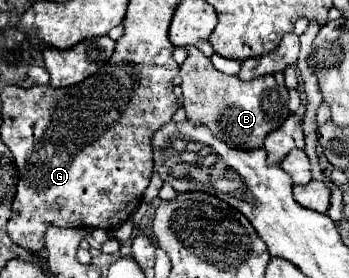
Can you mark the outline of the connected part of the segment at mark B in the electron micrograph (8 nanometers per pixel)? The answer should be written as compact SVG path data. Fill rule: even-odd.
M186 48L188 58L180 66L182 76L182 106L186 118L200 122L212 130L214 136L230 144L232 148L252 150L264 144L264 138L274 128L280 128L290 116L288 112L288 90L278 86L274 76L260 76L250 82L242 82L236 76L218 72L210 58L206 58L198 48Z

